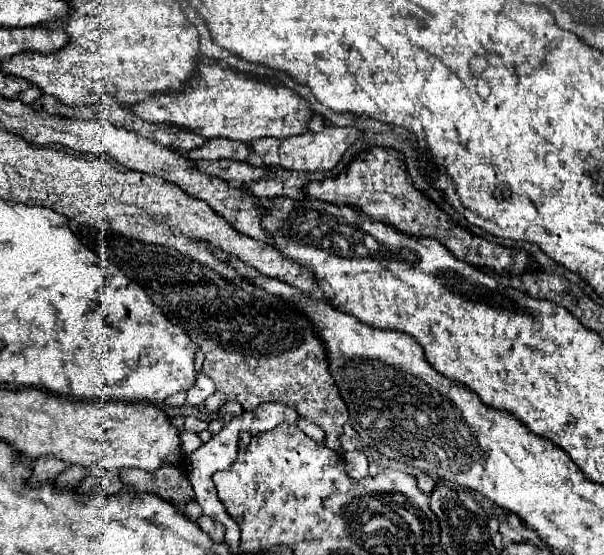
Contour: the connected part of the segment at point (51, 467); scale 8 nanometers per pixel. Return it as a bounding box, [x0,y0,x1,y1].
[28,456,66,486]

